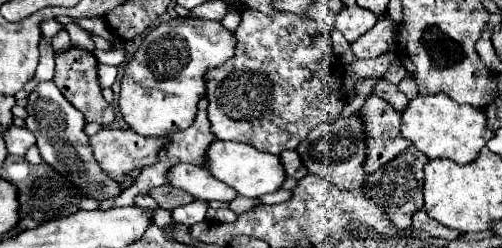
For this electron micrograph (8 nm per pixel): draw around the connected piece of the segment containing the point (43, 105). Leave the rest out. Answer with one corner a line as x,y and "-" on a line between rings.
42,82
36,86
36,90
28,96
28,118
26,128
36,136
38,150
46,164
50,164
58,174
62,174
66,180
70,180
84,196
94,198
98,202
112,200
120,196
122,188
120,182
112,180
96,162
88,136
84,132
86,120
80,110
76,110
56,88
54,82

